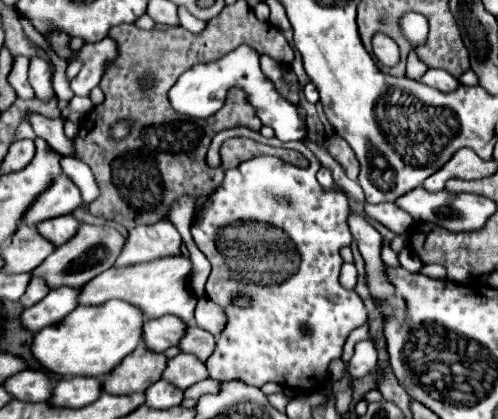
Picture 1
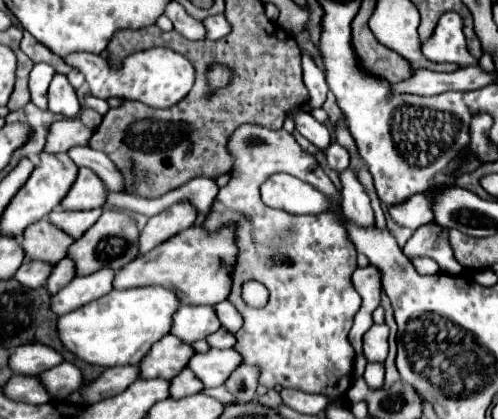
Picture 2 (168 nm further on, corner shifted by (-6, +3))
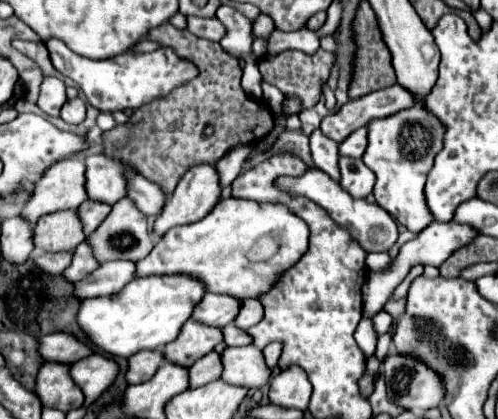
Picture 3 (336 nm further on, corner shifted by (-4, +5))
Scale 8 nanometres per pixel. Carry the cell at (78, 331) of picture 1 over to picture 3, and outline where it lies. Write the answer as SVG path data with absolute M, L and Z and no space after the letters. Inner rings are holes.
M188 275L136 277L114 295L82 299L76 323L100 353L110 357L130 357L144 349L162 349L166 343L174 341L202 295L202 283Z

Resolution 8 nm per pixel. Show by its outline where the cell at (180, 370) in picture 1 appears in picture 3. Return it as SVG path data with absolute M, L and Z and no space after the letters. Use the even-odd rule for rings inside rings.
M252 345L226 347L220 353L220 359L222 359L220 379L226 383L252 389L266 385L270 379L270 369L264 363L262 351L258 351Z

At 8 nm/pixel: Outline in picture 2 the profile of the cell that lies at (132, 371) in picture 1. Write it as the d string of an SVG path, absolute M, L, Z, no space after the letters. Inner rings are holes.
M166 335L156 345L152 345L150 353L140 363L140 377L174 379L194 355L196 351L192 345L180 341L176 335Z

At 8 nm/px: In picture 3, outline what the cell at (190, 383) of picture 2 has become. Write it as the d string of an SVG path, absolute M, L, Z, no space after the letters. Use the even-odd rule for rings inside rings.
M210 351L208 355L204 355L202 359L198 359L190 369L190 389L194 387L202 387L214 379L220 377L222 373L222 363L220 363L220 355Z

